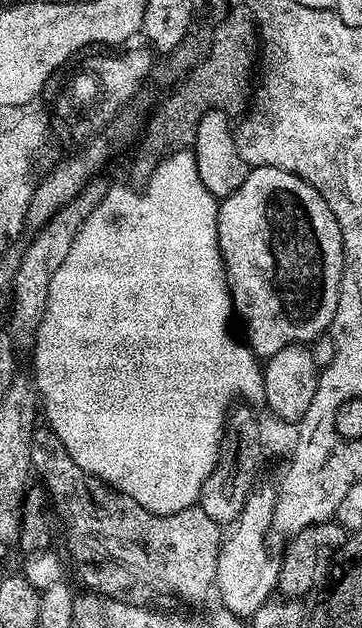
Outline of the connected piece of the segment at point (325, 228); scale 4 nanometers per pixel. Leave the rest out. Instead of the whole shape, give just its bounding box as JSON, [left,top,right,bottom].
[218,167,342,359]

